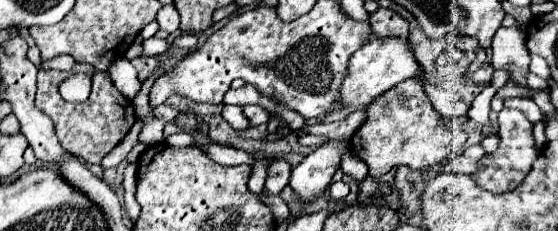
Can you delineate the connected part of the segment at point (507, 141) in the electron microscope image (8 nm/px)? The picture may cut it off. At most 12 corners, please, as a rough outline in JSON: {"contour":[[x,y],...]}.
{"contour":[[498,112],[500,144],[470,174],[494,194],[514,190],[538,150],[532,122]]}

